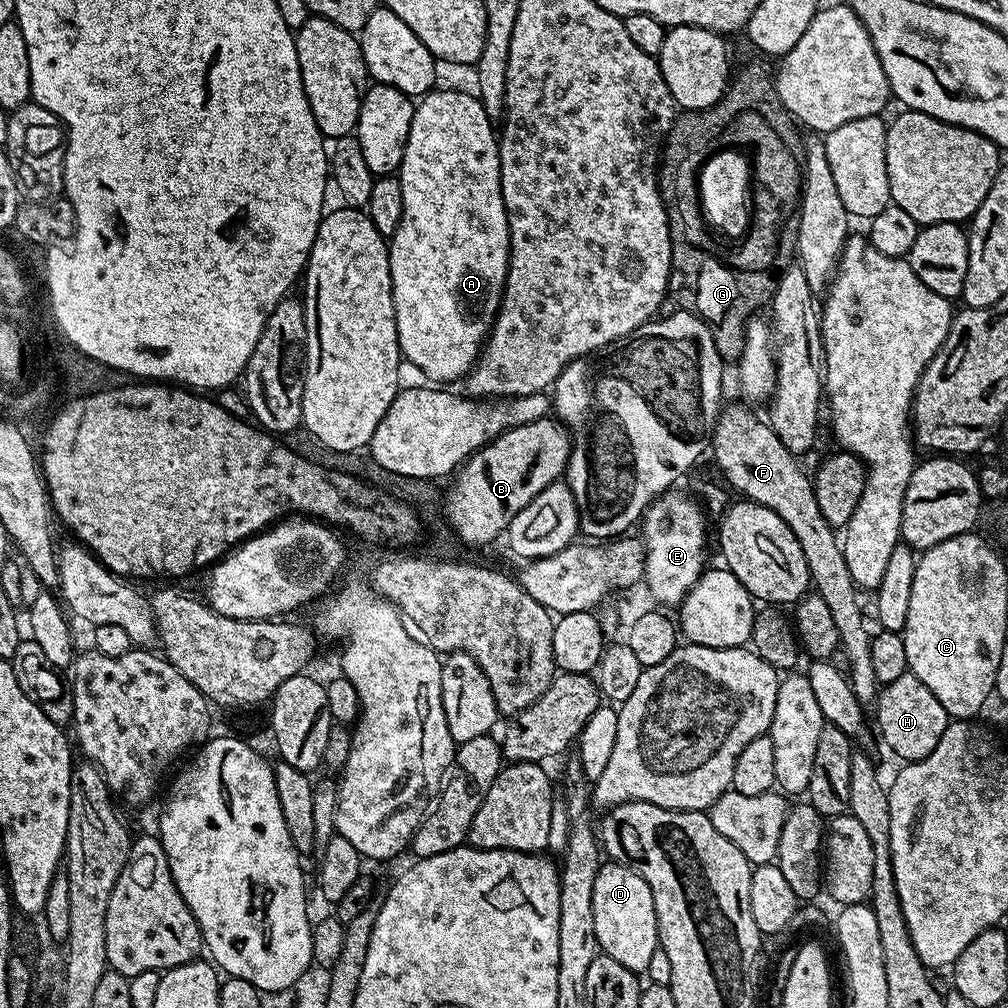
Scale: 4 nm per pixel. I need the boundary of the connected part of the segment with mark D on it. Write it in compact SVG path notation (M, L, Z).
M601 863L598 878L594 878L594 930L600 952L622 962L632 972L644 974L658 946L656 911L650 886L627 864Z

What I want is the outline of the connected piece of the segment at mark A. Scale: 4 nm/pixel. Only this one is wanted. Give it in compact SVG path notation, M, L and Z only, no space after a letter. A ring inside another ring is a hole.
M444 88L433 90L426 96L419 97L416 109L414 110L414 118L410 122L410 134L406 138L406 150L402 154L402 162L398 169L400 185L402 186L402 222L398 222L398 230L390 237L388 245L388 257L390 258L390 278L392 279L392 297L394 298L394 314L396 315L396 329L398 330L398 342L400 343L400 355L405 361L408 360L421 372L424 376L429 376L429 381L444 382L440 380L456 380L467 376L477 358L480 357L480 349L484 347L484 341L488 339L488 333L492 331L492 323L496 321L496 314L500 311L500 302L504 298L504 283L506 282L506 274L508 273L508 255L510 254L510 230L508 229L508 211L504 205L502 198L502 182L500 181L500 145L498 143L498 132L494 127L494 120L487 116L483 110L483 104L478 95L468 92L455 92L452 88Z

